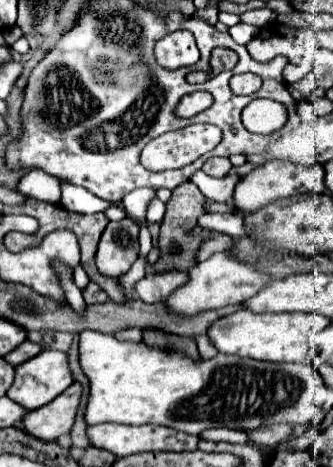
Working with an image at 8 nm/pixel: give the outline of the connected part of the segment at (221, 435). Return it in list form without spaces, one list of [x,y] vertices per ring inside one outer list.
[[[208,429],[198,435],[200,439],[208,441],[230,441],[230,443],[250,443],[244,431],[234,431],[234,429]]]

